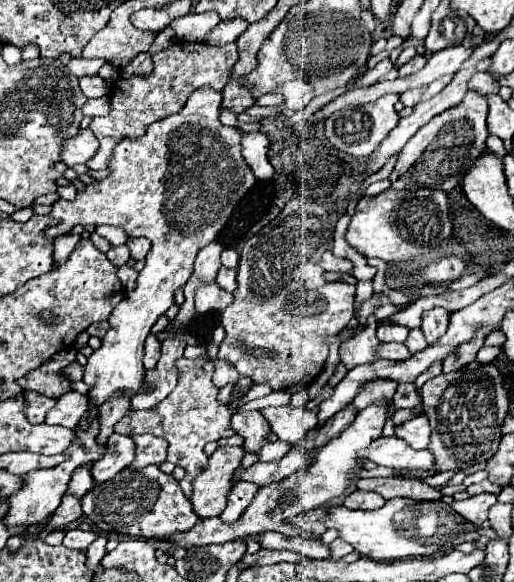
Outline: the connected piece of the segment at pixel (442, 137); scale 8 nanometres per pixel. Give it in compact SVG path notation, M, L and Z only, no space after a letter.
M468 91L460 105L446 109L444 113L430 119L430 123L424 125L402 149L396 169L390 175L392 187L408 191L416 191L418 187L432 187L442 191L454 189L462 181L464 173L460 173L460 177L452 173L452 157L456 157L456 161L474 163L486 151L486 137L488 137L486 113L488 113L486 97L480 95L478 91Z

